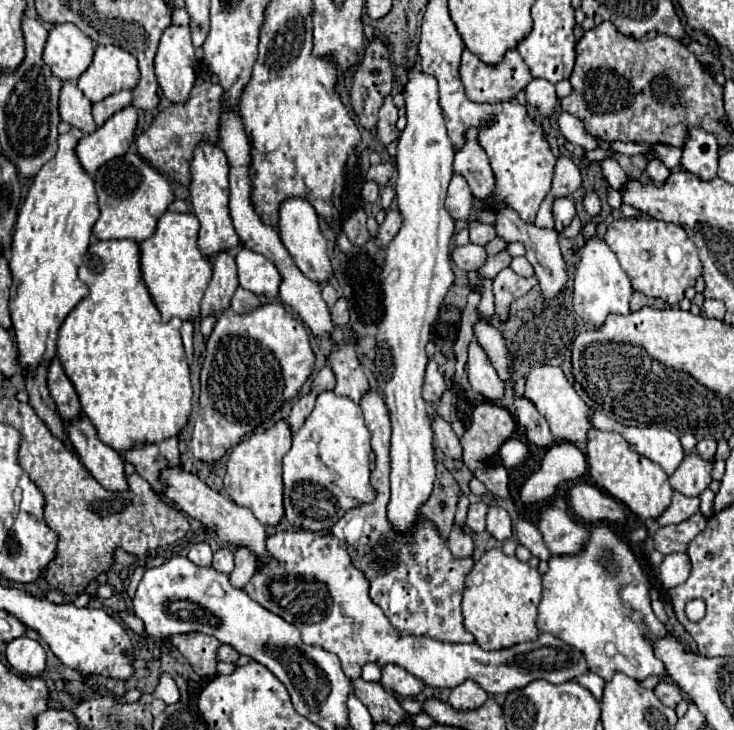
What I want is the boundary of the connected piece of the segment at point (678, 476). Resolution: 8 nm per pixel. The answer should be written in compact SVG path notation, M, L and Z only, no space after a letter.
M691 452L669 476L671 488L685 496L699 496L711 484L711 468L713 468L711 462L703 462L703 458Z

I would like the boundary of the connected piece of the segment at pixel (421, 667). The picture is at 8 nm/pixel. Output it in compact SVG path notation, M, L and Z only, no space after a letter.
M277 532L269 536L267 548L273 564L257 570L245 586L245 592L289 624L297 624L303 632L303 642L337 654L347 678L359 678L363 664L379 662L381 666L399 664L433 688L455 688L459 682L475 678L489 694L507 694L515 688L525 688L533 680L563 684L589 672L585 656L553 634L541 634L533 642L515 644L497 652L483 650L475 642L451 644L433 638L401 636L387 622L383 610L371 602L369 582L353 566L347 544L327 532Z

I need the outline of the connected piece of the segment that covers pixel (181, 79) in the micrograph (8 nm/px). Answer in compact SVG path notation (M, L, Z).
M169 26L161 34L155 54L155 76L163 96L173 104L185 104L195 84L195 46L189 26Z

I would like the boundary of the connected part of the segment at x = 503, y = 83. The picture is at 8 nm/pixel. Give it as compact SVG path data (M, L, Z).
M463 50L463 56L461 56L461 82L465 86L465 94L469 100L473 102L487 102L487 104L497 104L497 102L507 102L507 100L513 100L521 90L525 90L525 86L533 80L523 58L519 58L519 52L517 50L509 50L503 58L501 64L497 66L489 66L485 62L481 62L475 54L471 54L469 50Z

